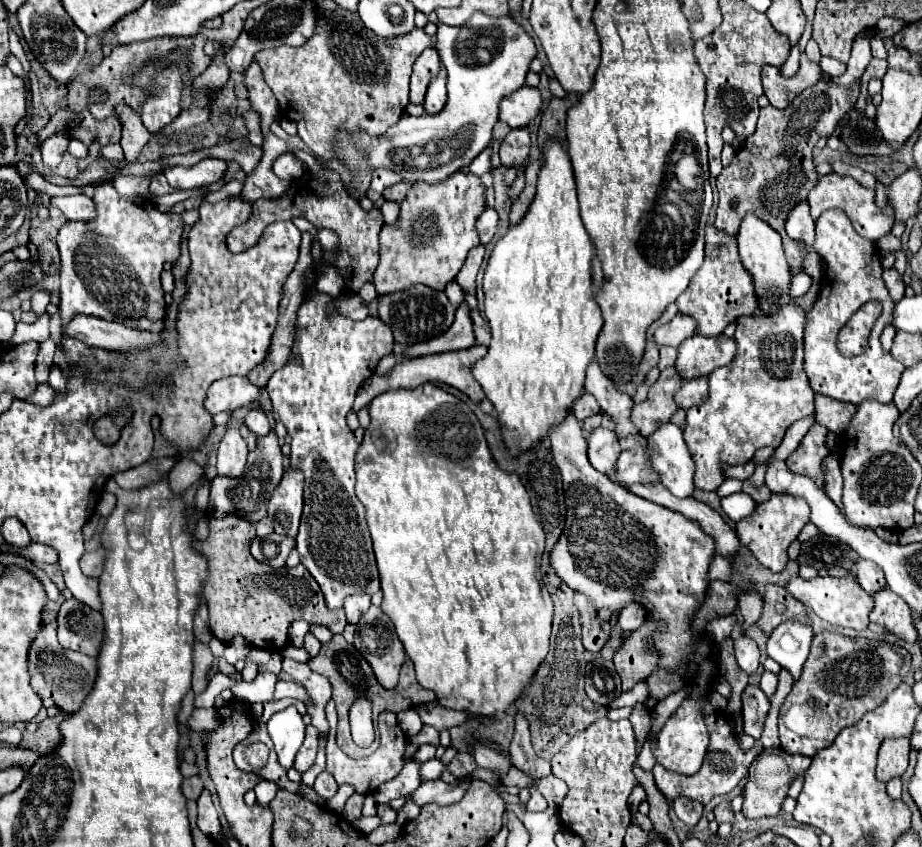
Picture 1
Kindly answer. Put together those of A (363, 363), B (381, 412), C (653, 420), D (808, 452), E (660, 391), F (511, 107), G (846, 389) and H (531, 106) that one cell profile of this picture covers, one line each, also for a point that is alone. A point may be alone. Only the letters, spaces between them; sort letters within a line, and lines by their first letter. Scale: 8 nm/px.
A
B
C E
D
F H
G

